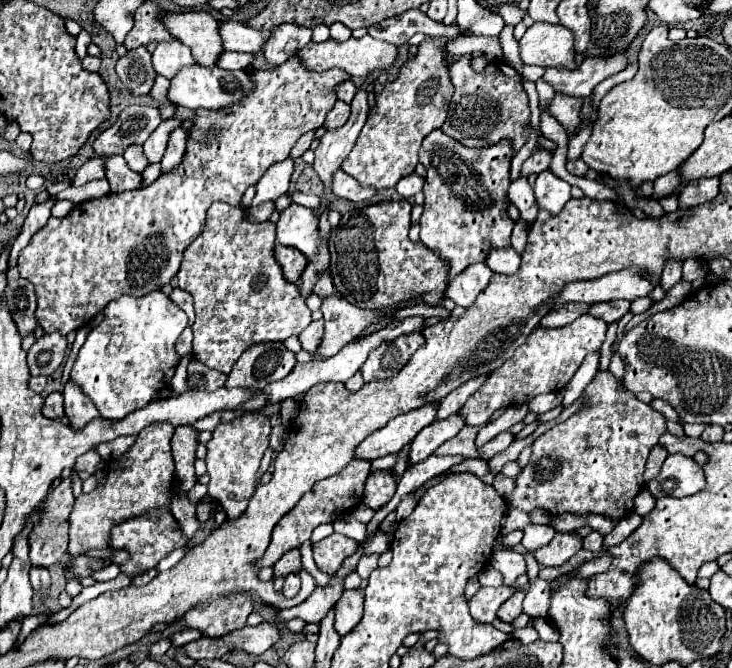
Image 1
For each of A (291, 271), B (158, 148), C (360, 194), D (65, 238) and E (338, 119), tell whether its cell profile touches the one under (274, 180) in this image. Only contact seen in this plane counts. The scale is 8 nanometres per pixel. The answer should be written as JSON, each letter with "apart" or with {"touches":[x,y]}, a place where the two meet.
{"A":"apart","B":"apart","C":"apart","D":{"touches":[269,168]},"E":"apart"}

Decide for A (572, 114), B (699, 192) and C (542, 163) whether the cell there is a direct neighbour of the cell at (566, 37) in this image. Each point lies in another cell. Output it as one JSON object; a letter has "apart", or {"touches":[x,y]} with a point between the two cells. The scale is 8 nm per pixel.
{"A":"apart","B":"apart","C":"apart"}

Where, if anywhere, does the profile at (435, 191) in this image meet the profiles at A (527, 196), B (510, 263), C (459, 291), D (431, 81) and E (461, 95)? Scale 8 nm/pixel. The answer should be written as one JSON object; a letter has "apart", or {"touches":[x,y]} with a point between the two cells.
{"A":{"touches":[507,192]},"B":{"touches":[494,248]},"C":{"touches":[466,267]},"D":{"touches":[422,142]},"E":{"touches":[476,148]}}

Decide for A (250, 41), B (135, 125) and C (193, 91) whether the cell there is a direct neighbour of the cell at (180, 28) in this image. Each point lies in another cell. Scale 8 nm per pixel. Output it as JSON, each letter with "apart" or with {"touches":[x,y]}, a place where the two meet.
{"A":{"touches":[220,36]},"B":"apart","C":{"touches":[204,65]}}

